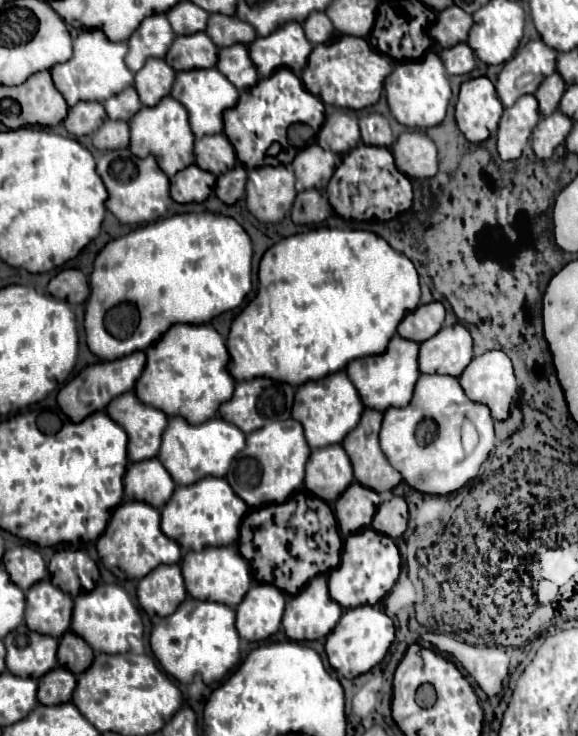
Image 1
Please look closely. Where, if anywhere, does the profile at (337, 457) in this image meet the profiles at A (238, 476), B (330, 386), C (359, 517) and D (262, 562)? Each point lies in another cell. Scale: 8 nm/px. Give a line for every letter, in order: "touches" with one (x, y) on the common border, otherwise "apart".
A: touches (305, 468)
B: touches (325, 446)
C: touches (342, 493)
D: touches (318, 497)

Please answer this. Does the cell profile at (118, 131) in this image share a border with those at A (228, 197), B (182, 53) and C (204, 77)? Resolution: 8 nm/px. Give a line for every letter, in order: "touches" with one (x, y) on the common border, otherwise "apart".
A: apart
B: apart
C: apart

